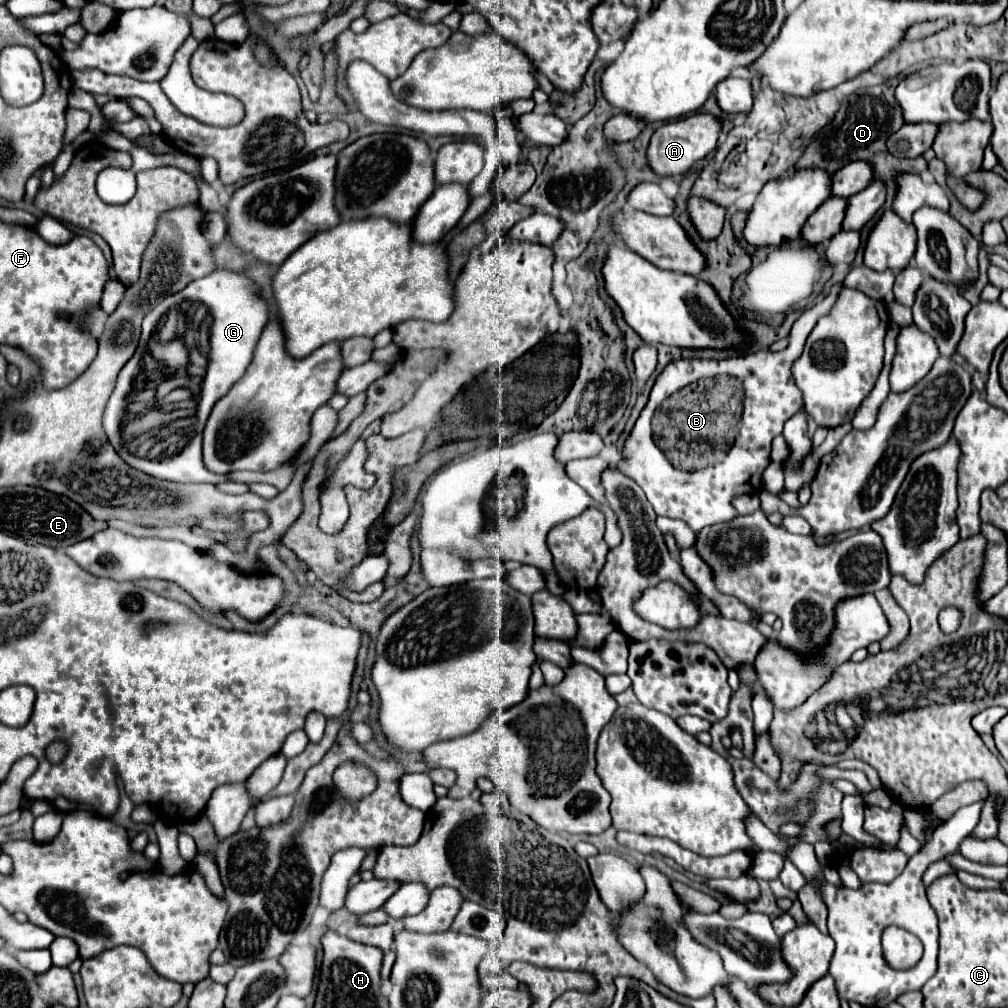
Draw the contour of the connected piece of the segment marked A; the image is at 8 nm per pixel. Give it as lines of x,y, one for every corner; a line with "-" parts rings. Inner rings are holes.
693,113
693,115
689,115
689,119
679,119
679,121
671,121
671,123
661,125
653,133
651,143
649,143
649,151
647,151
647,159
649,159
651,169
659,175
687,173
693,163
697,163
699,159
703,159
707,153
711,153
717,147
719,129
721,129
721,125
717,121
719,119
713,115

